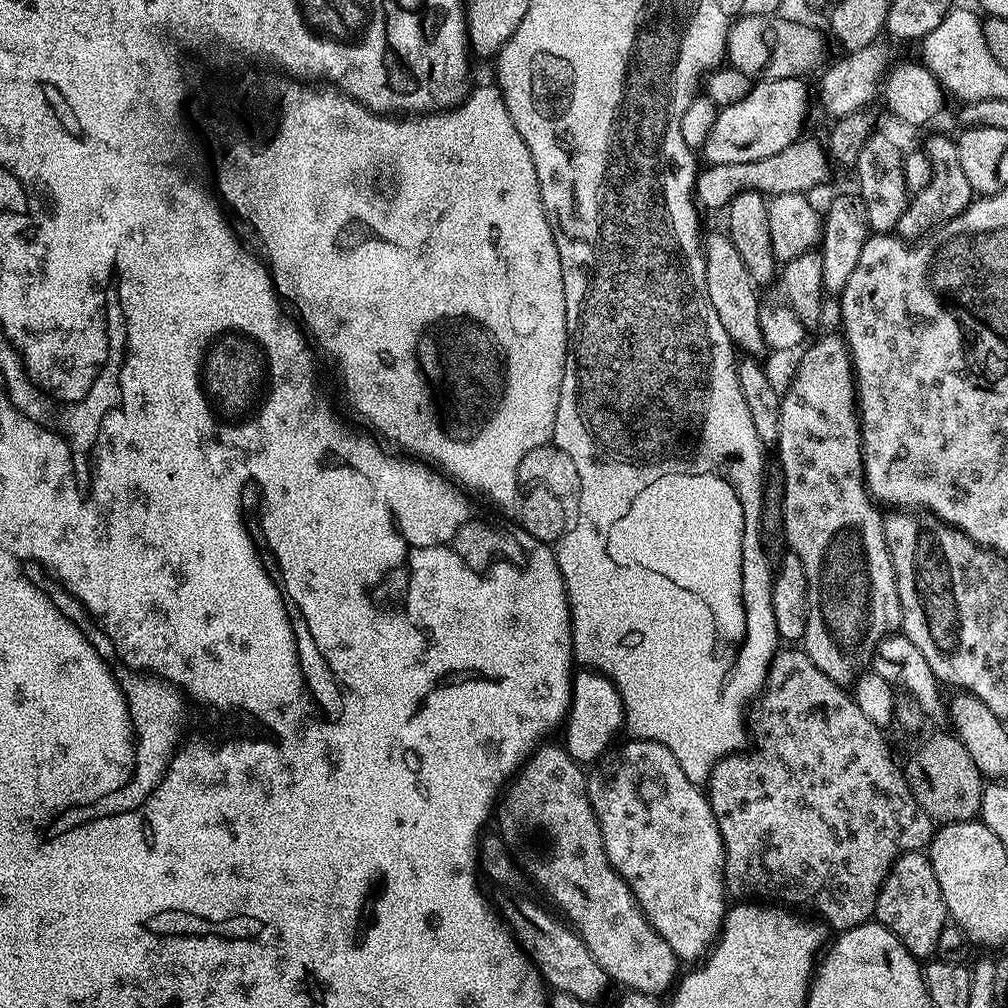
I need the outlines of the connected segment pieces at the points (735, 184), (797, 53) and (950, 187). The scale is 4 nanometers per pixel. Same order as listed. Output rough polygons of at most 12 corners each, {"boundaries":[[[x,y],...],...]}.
{"boundaries":[[[801,138],[758,162],[701,167],[694,199],[808,194],[827,182],[823,143]],[[741,16],[727,63],[753,82],[807,77],[825,63],[808,22]],[[951,135],[930,137],[930,182],[905,203],[895,231],[908,242],[974,199]]]}

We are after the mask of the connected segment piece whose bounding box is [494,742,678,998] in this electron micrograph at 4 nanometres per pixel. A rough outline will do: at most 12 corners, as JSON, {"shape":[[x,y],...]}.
{"shape":[[544,742],[494,824],[609,981],[678,979],[604,853],[586,772]]}

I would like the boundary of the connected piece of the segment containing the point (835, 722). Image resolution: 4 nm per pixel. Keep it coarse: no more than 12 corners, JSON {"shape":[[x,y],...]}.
{"shape":[[796,646],[706,795],[740,902],[867,924],[927,849],[885,733]]}

